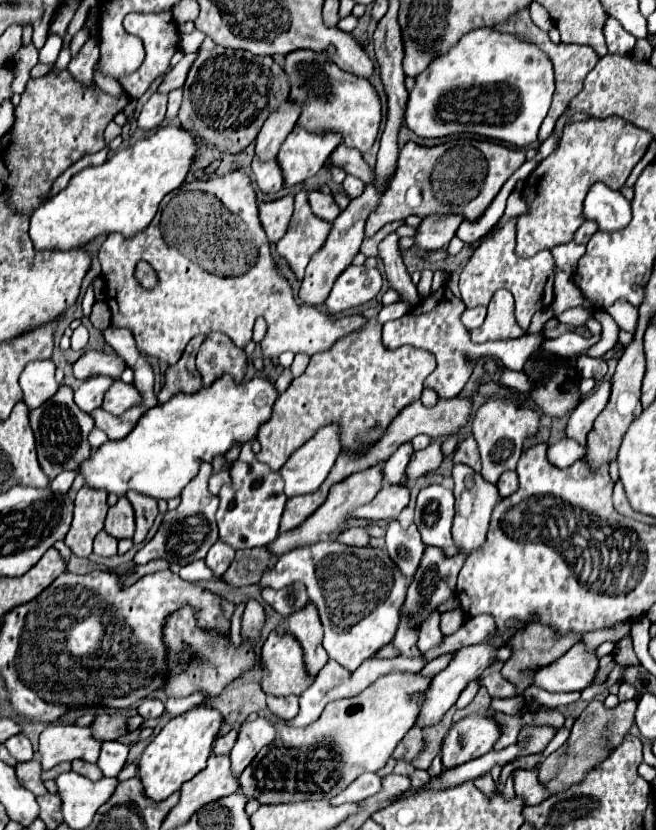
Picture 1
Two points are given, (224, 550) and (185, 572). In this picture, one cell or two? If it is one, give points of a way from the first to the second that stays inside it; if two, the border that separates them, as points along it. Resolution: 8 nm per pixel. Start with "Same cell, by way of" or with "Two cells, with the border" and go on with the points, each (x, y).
Two cells, with the border (205, 560), (206, 565), (208, 565), (208, 567), (210, 567), (210, 569), (214, 571), (214, 575), (220, 576), (225, 574)

